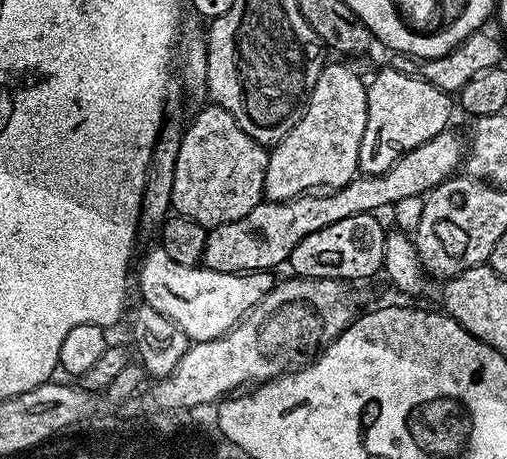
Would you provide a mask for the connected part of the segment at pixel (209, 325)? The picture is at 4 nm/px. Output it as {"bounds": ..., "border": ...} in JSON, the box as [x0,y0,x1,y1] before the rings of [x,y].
{"bounds":[139,244,275,342],"border":[[[162,244],[155,247],[143,258],[139,266],[139,294],[142,305],[161,312],[192,342],[217,340],[225,336],[242,318],[252,310],[275,286],[274,273],[265,270],[249,270],[242,274],[213,272],[208,266],[186,266],[177,264]]]}

